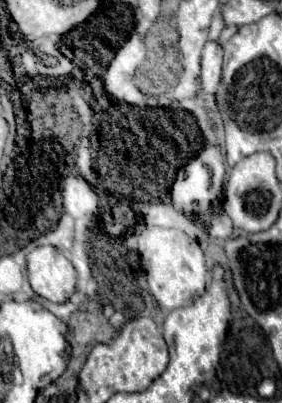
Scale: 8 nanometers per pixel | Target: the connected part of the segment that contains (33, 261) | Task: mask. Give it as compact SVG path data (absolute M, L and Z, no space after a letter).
M53 245L37 247L27 255L27 275L33 291L47 301L65 303L75 293L75 267Z

